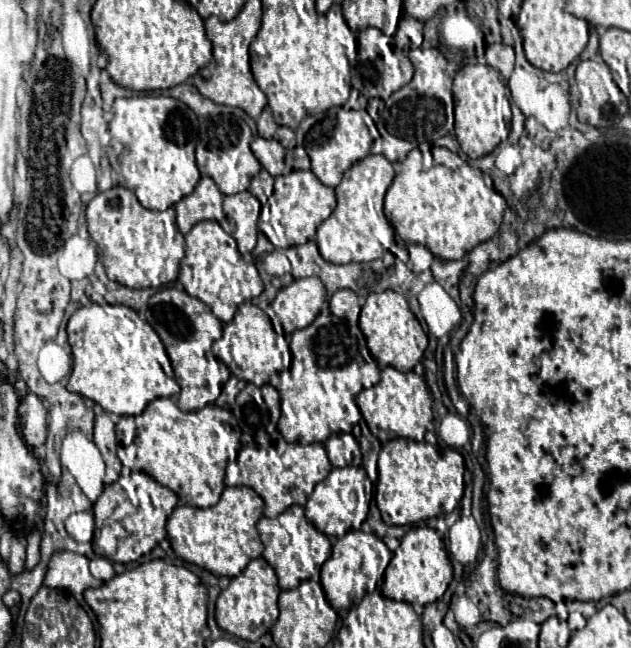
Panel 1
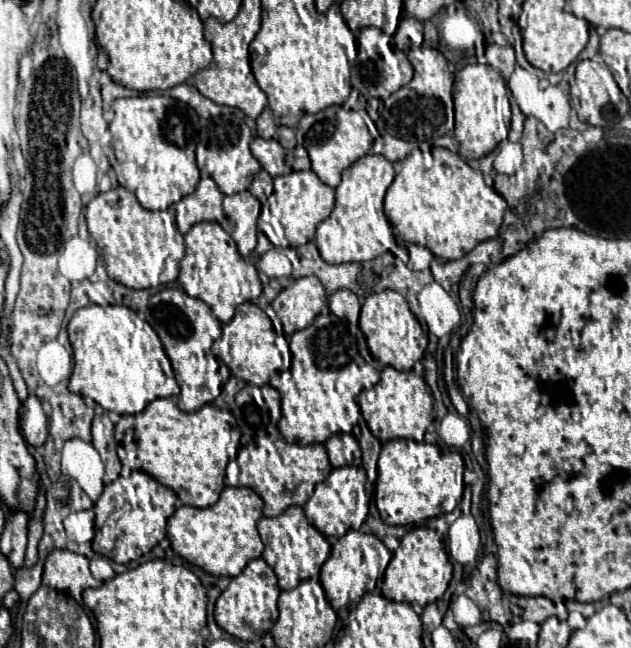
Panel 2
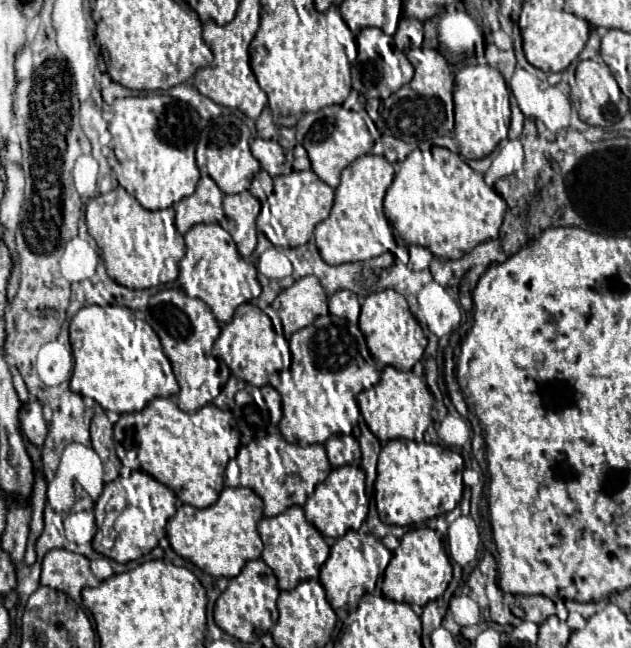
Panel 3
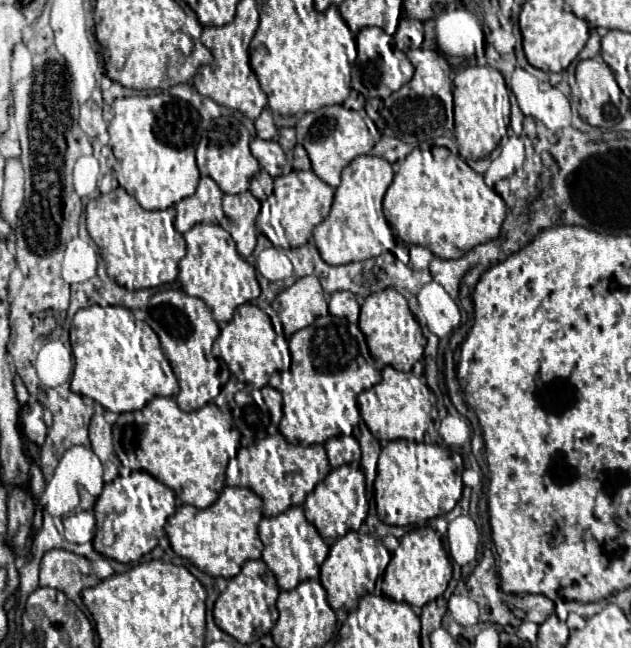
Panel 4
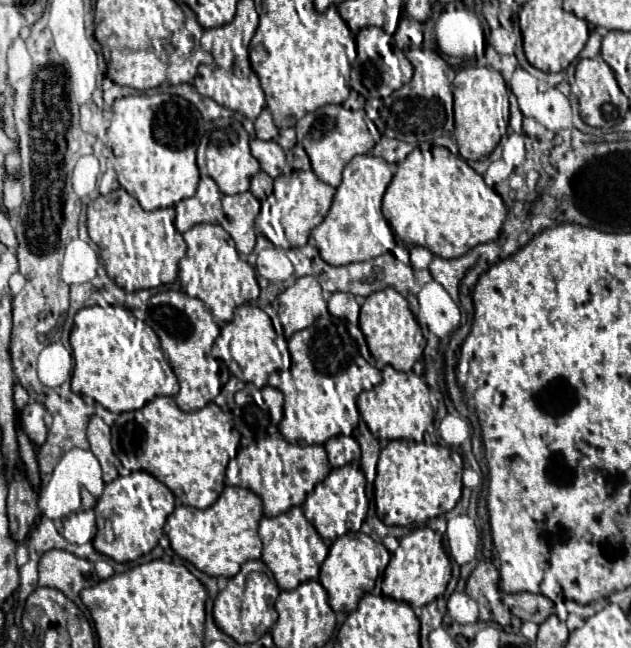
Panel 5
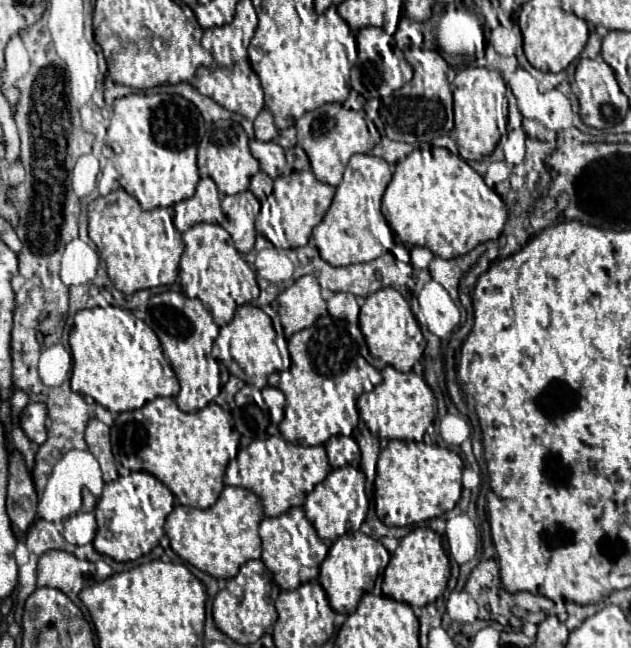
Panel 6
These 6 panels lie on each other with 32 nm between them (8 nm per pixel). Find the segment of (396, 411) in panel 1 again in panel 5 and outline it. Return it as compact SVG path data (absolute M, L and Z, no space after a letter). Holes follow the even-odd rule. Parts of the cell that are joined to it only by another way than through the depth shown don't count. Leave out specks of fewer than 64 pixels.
M392 366L381 371L382 382L358 396L358 410L370 432L378 440L414 440L422 442L426 428L432 424L434 412L428 396L426 382L414 372L398 372Z

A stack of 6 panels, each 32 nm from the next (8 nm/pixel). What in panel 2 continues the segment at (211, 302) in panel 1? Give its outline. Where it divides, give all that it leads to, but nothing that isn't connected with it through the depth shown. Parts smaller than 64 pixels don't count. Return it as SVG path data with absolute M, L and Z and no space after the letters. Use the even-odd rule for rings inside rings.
M200 222L192 226L192 230L184 236L184 240L186 240L186 256L180 262L178 280L184 286L186 294L206 302L220 322L224 324L230 322L238 304L260 296L262 282L258 278L256 266L240 256L236 242L232 240L230 234L222 230L220 224Z

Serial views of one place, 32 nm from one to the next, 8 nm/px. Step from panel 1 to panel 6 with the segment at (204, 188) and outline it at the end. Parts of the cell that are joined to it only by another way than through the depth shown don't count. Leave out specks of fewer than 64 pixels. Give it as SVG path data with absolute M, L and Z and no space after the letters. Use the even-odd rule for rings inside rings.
M202 178L198 182L196 194L174 206L174 212L176 212L174 214L174 226L180 232L186 232L190 226L200 224L200 222L222 224L224 214L222 214L220 202L222 202L222 194L218 192L214 180Z

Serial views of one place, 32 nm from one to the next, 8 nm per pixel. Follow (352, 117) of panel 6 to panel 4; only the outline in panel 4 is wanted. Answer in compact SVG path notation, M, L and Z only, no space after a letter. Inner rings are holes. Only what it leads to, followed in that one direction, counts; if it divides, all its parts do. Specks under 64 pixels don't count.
M324 106L316 112L304 114L296 124L296 138L306 148L314 174L336 188L340 172L360 154L368 154L380 140L381 133L364 109L346 110L342 106Z

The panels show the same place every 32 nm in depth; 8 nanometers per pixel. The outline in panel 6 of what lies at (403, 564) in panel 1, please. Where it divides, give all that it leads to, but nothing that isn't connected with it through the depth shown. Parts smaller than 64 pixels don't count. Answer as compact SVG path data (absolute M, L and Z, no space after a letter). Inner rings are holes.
M414 528L408 532L400 546L394 550L388 568L384 570L382 592L388 598L406 602L410 606L426 606L440 598L450 578L450 560L442 546L442 536L430 528Z

